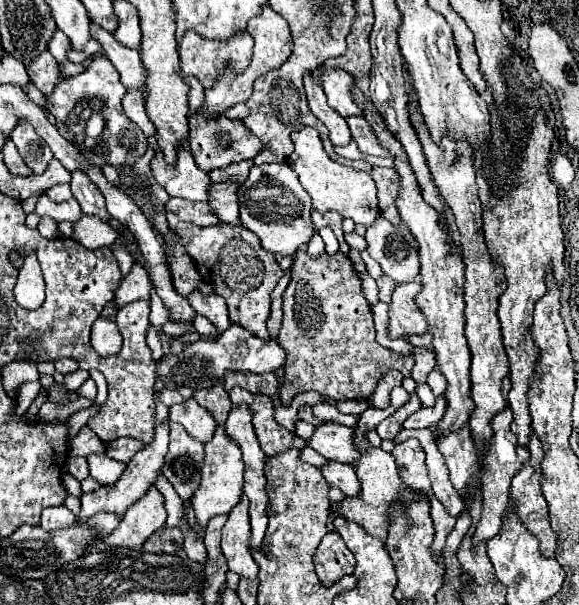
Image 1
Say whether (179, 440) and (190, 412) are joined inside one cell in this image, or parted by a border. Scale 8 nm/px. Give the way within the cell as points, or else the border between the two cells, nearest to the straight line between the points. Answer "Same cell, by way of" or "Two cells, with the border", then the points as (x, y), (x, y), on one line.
Two cells, with the border (169, 421), (182, 424), (192, 438), (203, 442), (205, 445)

